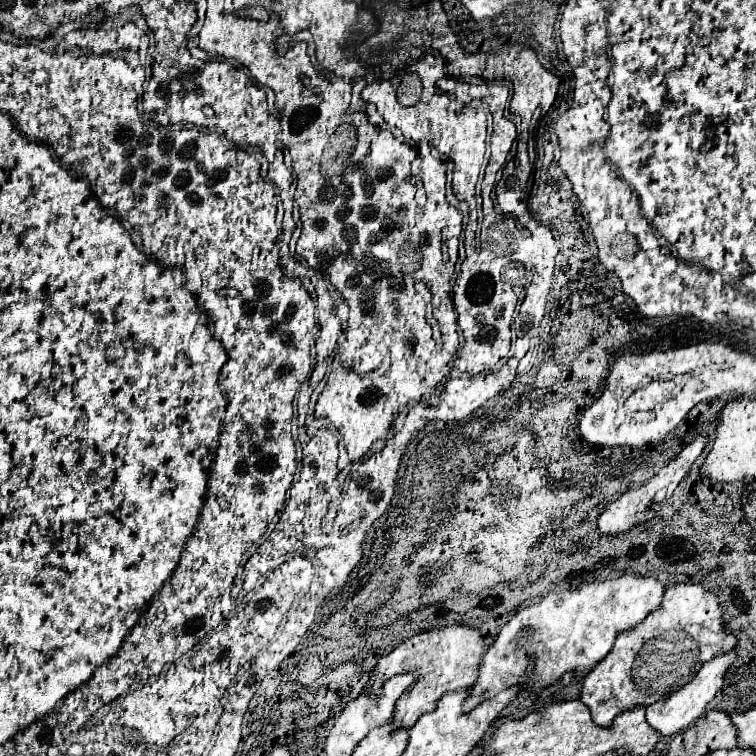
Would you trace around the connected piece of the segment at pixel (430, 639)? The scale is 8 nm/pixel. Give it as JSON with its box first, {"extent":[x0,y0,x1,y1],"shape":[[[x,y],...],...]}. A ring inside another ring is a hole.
{"extent":[367,624,487,722],"shape":[[[455,624],[455,626],[447,626],[447,628],[439,628],[439,630],[431,630],[431,632],[421,632],[413,638],[409,638],[407,642],[399,644],[391,654],[383,656],[377,664],[377,668],[371,672],[371,682],[373,686],[367,688],[367,692],[371,694],[379,694],[381,688],[383,688],[383,682],[387,678],[391,678],[393,674],[399,674],[399,672],[419,672],[419,680],[407,690],[403,692],[403,696],[399,698],[397,708],[409,708],[409,706],[415,706],[417,712],[411,712],[411,716],[415,718],[415,722],[419,720],[419,716],[427,714],[427,712],[433,712],[437,708],[437,700],[445,694],[445,692],[451,692],[451,690],[459,690],[459,688],[471,688],[477,680],[477,670],[479,670],[479,664],[483,660],[483,654],[487,650],[487,644],[485,644],[485,636],[475,630],[475,628],[469,628],[469,626],[461,626],[461,624]],[[411,690],[419,690],[415,694],[415,704],[409,702],[409,692]]]}

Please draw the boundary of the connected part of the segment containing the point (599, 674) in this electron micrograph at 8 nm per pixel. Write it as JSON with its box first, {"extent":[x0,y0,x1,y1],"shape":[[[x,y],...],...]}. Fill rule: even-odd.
{"extent":[581,584,737,726],"shape":[[[701,584],[671,586],[671,588],[667,588],[659,608],[649,612],[647,618],[639,626],[619,632],[613,650],[585,678],[581,700],[585,706],[589,706],[593,722],[597,726],[609,726],[617,714],[631,710],[639,704],[649,706],[655,700],[663,698],[665,694],[679,690],[687,680],[691,680],[691,676],[695,676],[695,672],[707,660],[711,660],[711,656],[715,656],[715,652],[725,652],[727,648],[735,648],[735,646],[737,646],[737,636],[725,628],[721,604],[719,604],[715,592],[711,592],[709,588],[705,588]]]}

